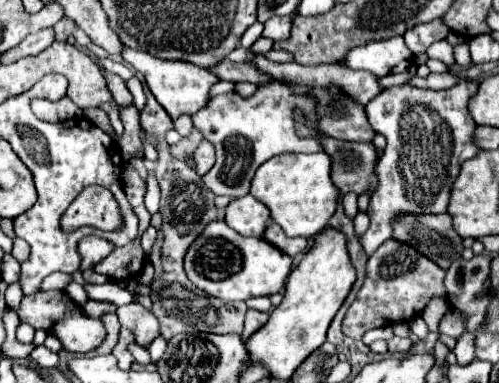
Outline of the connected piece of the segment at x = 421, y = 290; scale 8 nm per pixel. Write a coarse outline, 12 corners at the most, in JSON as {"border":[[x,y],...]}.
{"border":[[386,240],[342,332],[416,318],[446,296],[444,270],[406,242]]}

